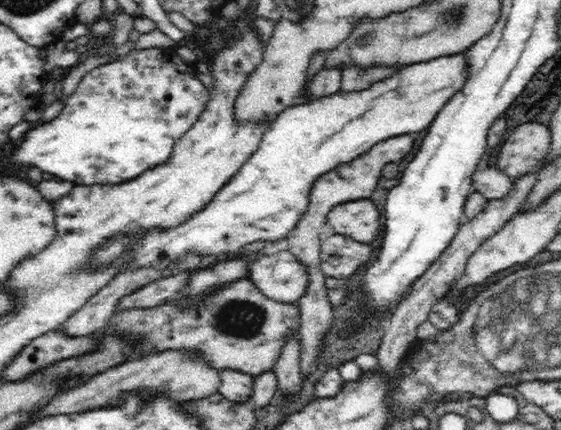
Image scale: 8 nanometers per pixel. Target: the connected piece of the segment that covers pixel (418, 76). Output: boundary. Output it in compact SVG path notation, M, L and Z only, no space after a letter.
M462 51L461 53L454 54L454 55L448 55L448 56L442 56L436 59L431 59L430 61L427 62L420 62L417 64L412 64L406 67L400 67L400 69L397 69L390 75L390 77L384 77L384 79L380 79L380 81L376 81L376 83L372 84L369 88L365 88L364 91L359 91L359 92L344 92L344 95L341 95L340 92L336 92L334 95L330 96L325 96L324 99L318 99L314 100L312 103L309 104L299 104L295 105L294 107L290 107L289 109L286 109L286 111L282 111L282 113L279 113L279 115L274 119L274 122L270 123L270 127L268 127L268 131L265 132L265 135L263 136L263 139L261 140L261 143L258 146L258 149L252 153L251 157L247 160L247 163L244 163L244 166L232 177L232 179L228 180L228 183L224 184L224 187L220 188L220 191L216 192L216 195L199 211L196 212L192 217L188 220L186 220L184 223L180 223L179 226L174 226L172 229L168 229L168 231L151 231L148 232L148 235L144 236L144 240L141 241L140 245L136 247L135 249L135 254L132 255L132 259L128 259L128 263L124 263L124 269L122 269L123 272L124 270L136 270L136 267L141 267L141 266L152 266L152 267L157 267L157 269L164 269L168 263L171 263L176 259L176 257L180 257L182 253L186 253L186 251L189 251L192 253L192 251L196 251L196 253L204 253L204 255L232 255L232 253L236 253L238 249L244 247L246 243L254 243L256 241L278 241L281 239L284 239L284 237L287 237L291 232L295 229L296 223L299 223L300 217L304 215L304 211L306 211L306 207L308 207L308 195L311 195L311 189L312 185L314 185L316 179L320 178L320 175L325 175L328 171L334 170L336 167L339 167L341 164L344 163L349 163L352 162L354 159L359 158L359 155L362 155L370 149L372 146L376 146L376 143L381 143L384 142L385 140L388 140L389 138L396 138L397 136L404 136L405 134L410 135L411 133L419 133L422 130L426 129L432 124L433 119L444 109L444 105L448 103L448 100L452 99L456 93L458 93L462 87L464 87L465 81L467 80L467 77L469 76L469 59L467 59L467 55L465 55L465 52Z

